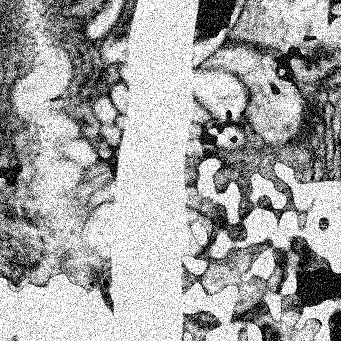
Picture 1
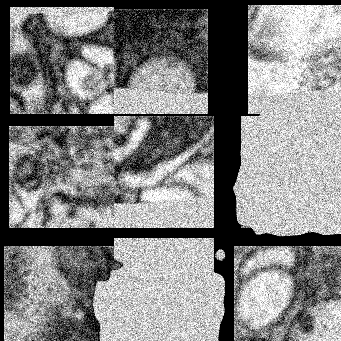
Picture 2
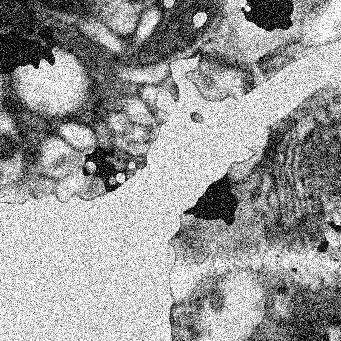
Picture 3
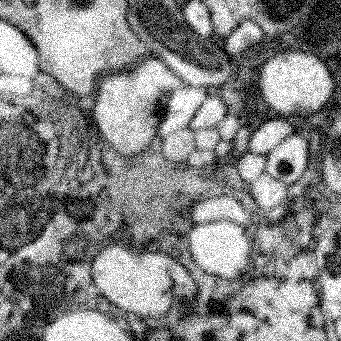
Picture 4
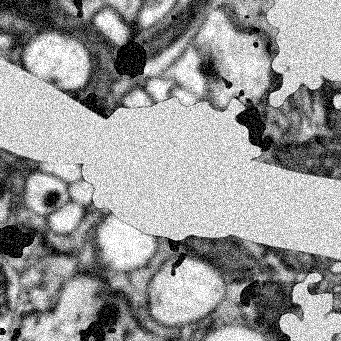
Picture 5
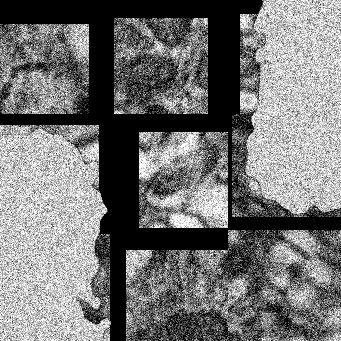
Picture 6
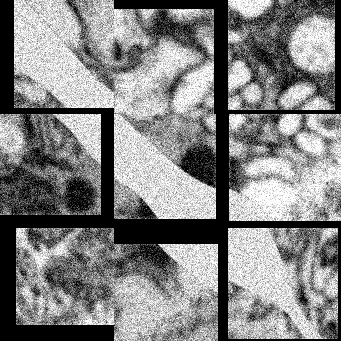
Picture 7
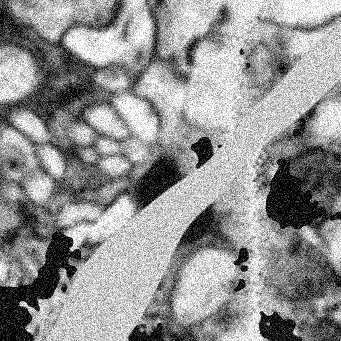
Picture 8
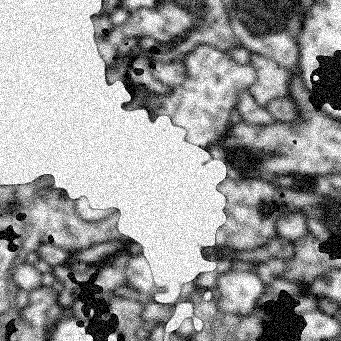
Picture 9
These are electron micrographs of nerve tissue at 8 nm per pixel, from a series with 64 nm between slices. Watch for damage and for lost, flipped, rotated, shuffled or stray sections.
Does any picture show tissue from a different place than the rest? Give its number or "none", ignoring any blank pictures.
9

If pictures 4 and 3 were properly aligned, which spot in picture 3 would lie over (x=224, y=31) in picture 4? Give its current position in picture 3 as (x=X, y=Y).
(x=121, y=31)

